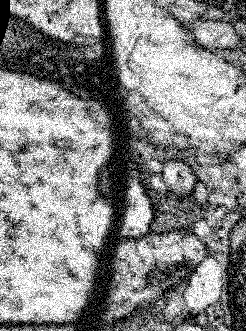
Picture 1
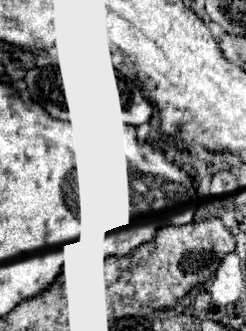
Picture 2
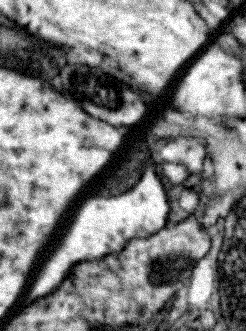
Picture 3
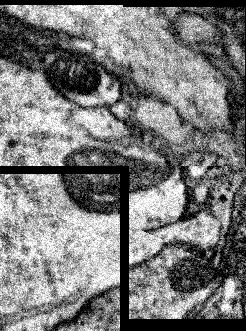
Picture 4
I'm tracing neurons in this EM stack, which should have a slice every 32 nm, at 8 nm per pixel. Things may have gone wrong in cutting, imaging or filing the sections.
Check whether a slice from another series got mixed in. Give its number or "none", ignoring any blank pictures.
none

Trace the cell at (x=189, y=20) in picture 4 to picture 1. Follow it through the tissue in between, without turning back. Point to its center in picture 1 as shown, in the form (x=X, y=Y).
(x=219, y=36)

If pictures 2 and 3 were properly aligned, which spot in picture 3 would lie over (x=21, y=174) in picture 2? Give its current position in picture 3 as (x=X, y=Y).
(x=49, y=168)

